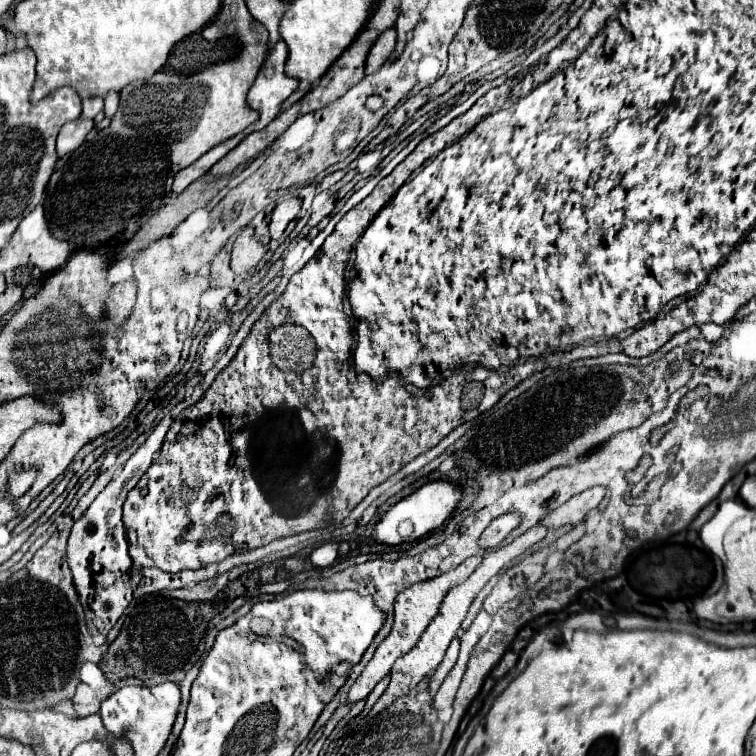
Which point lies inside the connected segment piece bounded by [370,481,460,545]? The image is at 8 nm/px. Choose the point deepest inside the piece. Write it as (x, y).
(428, 507)

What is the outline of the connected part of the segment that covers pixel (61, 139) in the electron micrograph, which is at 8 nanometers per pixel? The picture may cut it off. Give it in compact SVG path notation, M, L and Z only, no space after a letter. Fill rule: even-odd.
M78 117L74 121L68 121L60 133L58 133L58 145L56 145L56 153L58 157L64 157L66 153L78 149L84 143L84 137L88 135L88 131L94 127L92 119L84 119Z

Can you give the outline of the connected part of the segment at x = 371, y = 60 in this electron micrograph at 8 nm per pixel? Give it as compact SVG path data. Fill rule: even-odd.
M390 27L374 41L366 57L366 73L374 73L390 57L390 53L394 51L394 45L396 45L396 29Z

